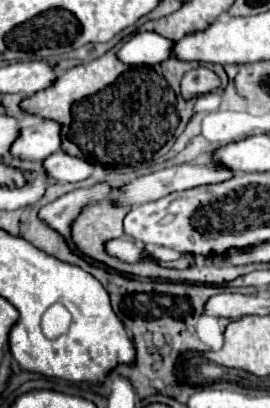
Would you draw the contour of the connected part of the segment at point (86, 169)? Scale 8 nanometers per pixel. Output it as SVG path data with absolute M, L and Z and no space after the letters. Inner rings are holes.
M55 152L43 162L43 166L57 182L81 182L93 174L93 164L65 152Z

